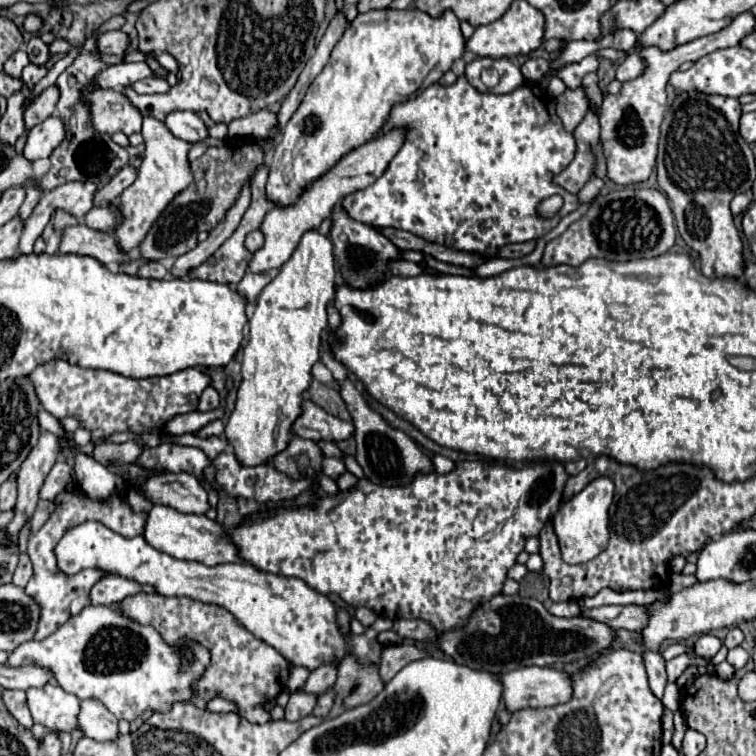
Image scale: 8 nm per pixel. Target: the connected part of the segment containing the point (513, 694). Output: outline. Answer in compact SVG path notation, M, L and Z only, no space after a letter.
M523 667L501 677L507 711L567 703L573 695L571 675L551 667Z

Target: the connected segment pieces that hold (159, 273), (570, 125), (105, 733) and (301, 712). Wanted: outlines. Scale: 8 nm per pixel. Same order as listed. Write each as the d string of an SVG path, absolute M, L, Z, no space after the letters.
M147 261L139 267L137 271L139 277L151 277L151 279L165 279L167 277L167 269L161 267L159 261Z
M581 85L577 89L567 89L555 101L557 101L557 115L559 115L565 131L573 133L575 127L583 121L585 113L589 111L589 99L585 95L585 87Z
M85 699L79 703L79 731L85 737L97 741L111 741L119 737L117 717L107 711L107 707L97 699Z
M299 691L291 693L291 699L285 707L285 719L299 721L299 719L307 717L313 711L315 703L317 703L317 697L311 697L311 693L299 693Z

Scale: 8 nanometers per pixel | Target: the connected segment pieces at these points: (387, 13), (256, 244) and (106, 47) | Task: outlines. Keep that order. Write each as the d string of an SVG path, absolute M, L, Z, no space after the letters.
M385 7L359 13L343 33L339 43L333 47L329 63L309 85L301 105L283 127L281 141L275 145L271 159L267 197L271 197L271 201L275 201L277 205L295 203L299 193L303 193L303 189L311 185L315 177L327 173L327 169L331 169L331 165L335 165L345 153L367 143L379 133L379 125L387 121L387 113L391 111L391 105L395 105L395 101L407 101L407 97L413 97L433 67L445 63L447 71L451 63L463 55L463 51L465 39L459 29L459 19L449 9L441 17L431 17L415 7Z
M257 229L257 231L251 231L251 233L247 235L247 239L245 239L245 247L247 247L251 253L255 253L257 249L263 247L263 241L265 241L265 237L263 237L263 233Z
M107 31L99 37L97 47L99 47L101 53L123 57L127 47L129 47L129 35L123 33L123 31Z

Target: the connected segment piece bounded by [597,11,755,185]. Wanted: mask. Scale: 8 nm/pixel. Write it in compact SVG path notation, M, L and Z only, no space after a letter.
M741 13L737 15L725 29L693 39L689 43L677 45L669 51L663 51L659 47L647 47L641 49L641 55L647 59L649 67L643 75L639 75L635 81L623 83L623 89L619 95L605 95L603 105L597 111L599 115L599 125L601 125L601 141L607 157L607 171L609 179L613 179L619 185L627 183L641 183L645 181L653 167L655 167L655 157L657 157L657 141L659 141L659 129L663 115L667 111L667 93L665 85L669 81L669 75L679 69L681 63L685 61L697 61L699 57L715 51L715 49L725 49L739 45L739 41L755 31L755 15L753 13Z

